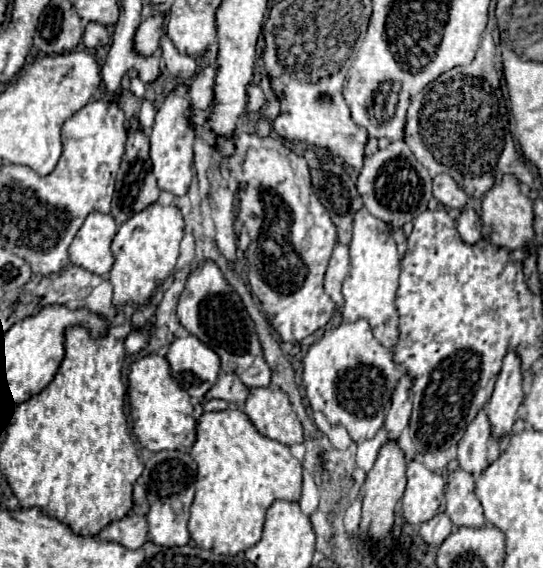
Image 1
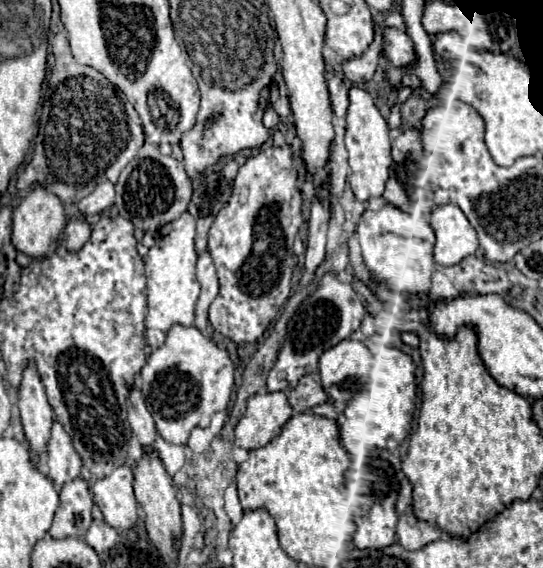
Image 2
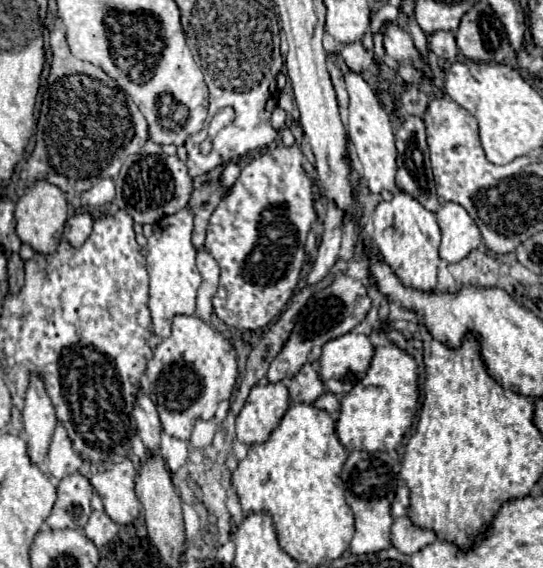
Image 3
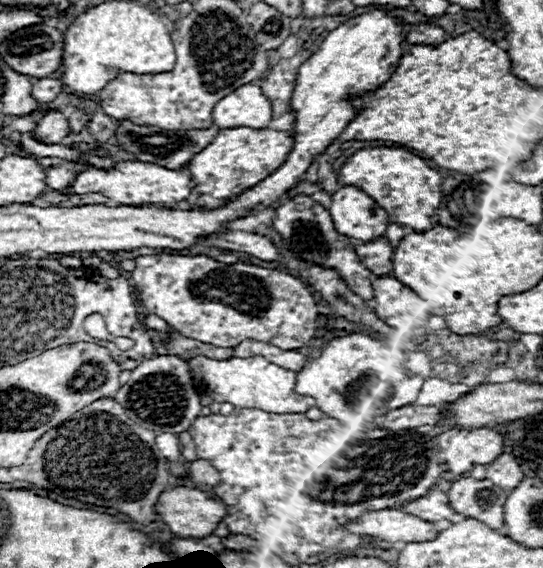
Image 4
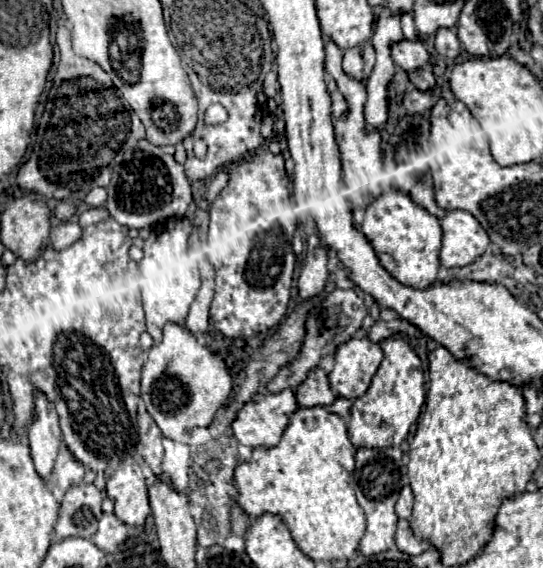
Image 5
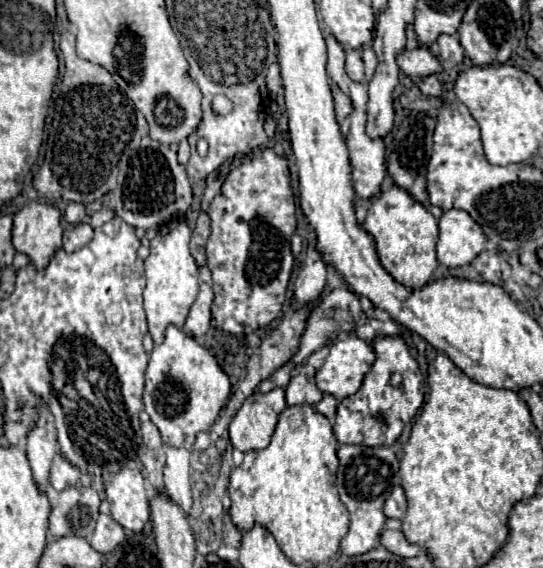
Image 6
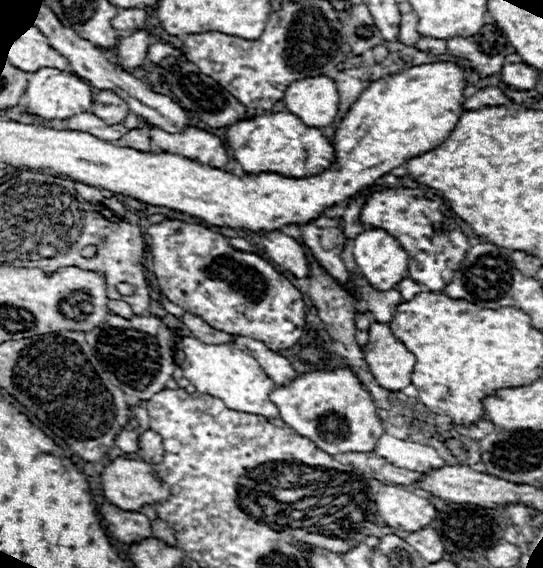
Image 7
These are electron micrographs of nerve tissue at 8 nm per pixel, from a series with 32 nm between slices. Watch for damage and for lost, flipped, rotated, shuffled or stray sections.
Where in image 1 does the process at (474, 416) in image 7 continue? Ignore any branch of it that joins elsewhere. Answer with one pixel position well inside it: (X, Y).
(239, 469)

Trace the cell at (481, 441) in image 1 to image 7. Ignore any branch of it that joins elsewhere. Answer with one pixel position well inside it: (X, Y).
(359, 559)

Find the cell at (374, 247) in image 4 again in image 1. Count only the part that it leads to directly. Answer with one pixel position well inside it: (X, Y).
(229, 389)

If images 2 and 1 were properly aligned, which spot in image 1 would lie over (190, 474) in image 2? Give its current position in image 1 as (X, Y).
(350, 472)

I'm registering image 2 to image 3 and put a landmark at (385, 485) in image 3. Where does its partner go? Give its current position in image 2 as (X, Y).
(387, 481)

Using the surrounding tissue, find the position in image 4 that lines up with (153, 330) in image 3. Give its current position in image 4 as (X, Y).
(305, 413)

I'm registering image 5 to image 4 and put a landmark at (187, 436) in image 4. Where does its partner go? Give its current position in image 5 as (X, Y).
(105, 214)

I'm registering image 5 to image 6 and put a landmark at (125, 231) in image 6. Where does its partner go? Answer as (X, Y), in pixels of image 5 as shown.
(116, 232)

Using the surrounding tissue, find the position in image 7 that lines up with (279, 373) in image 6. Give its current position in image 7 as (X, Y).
(356, 318)

